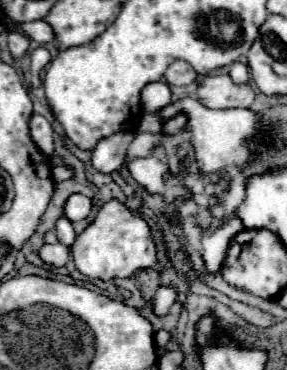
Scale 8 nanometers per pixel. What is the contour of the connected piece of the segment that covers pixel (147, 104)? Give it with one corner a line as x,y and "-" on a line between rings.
165,82
147,84
141,92
141,102
143,102
145,112
157,112
171,102
171,90

